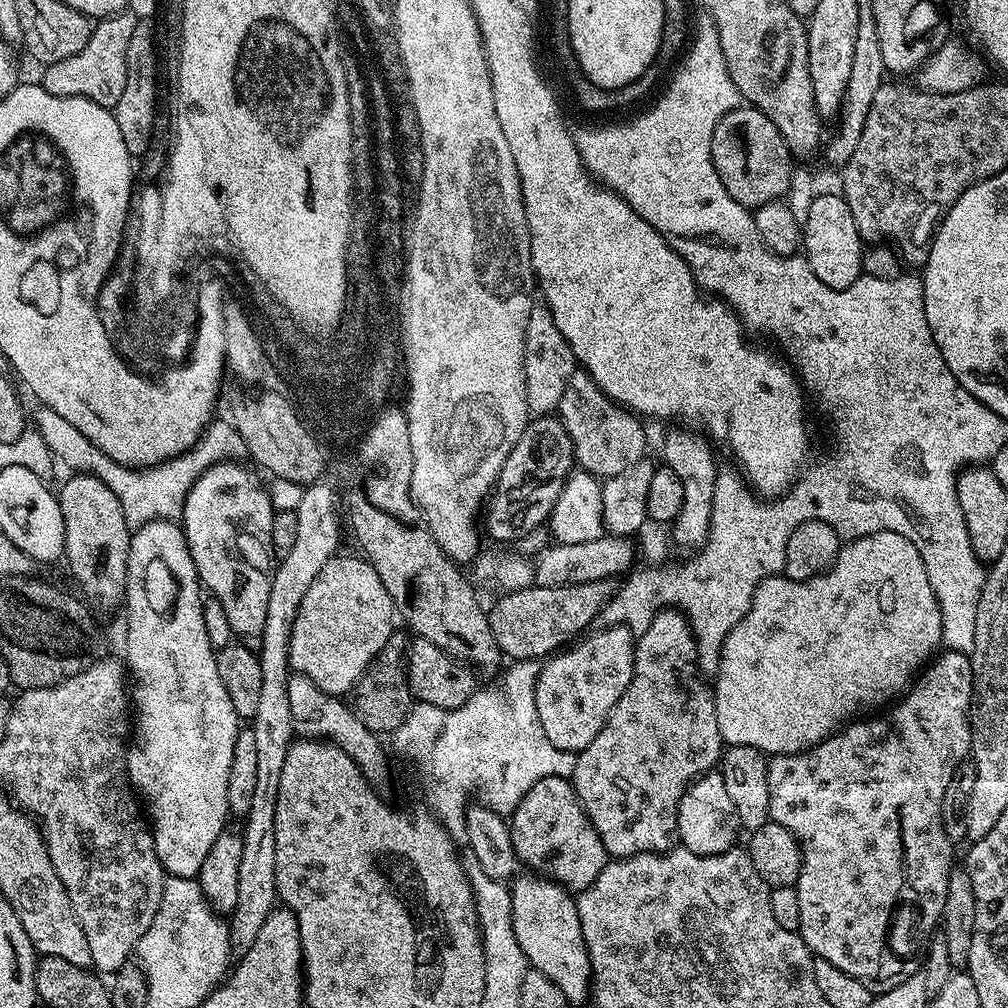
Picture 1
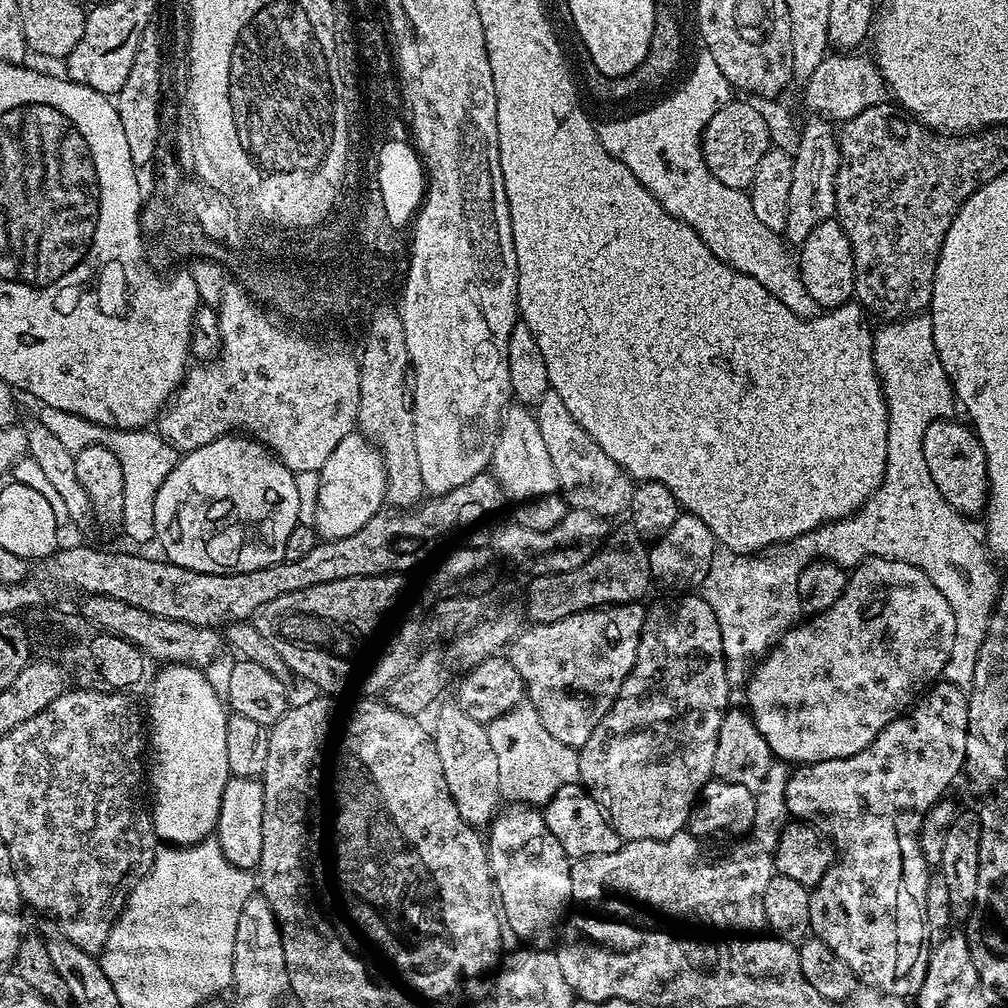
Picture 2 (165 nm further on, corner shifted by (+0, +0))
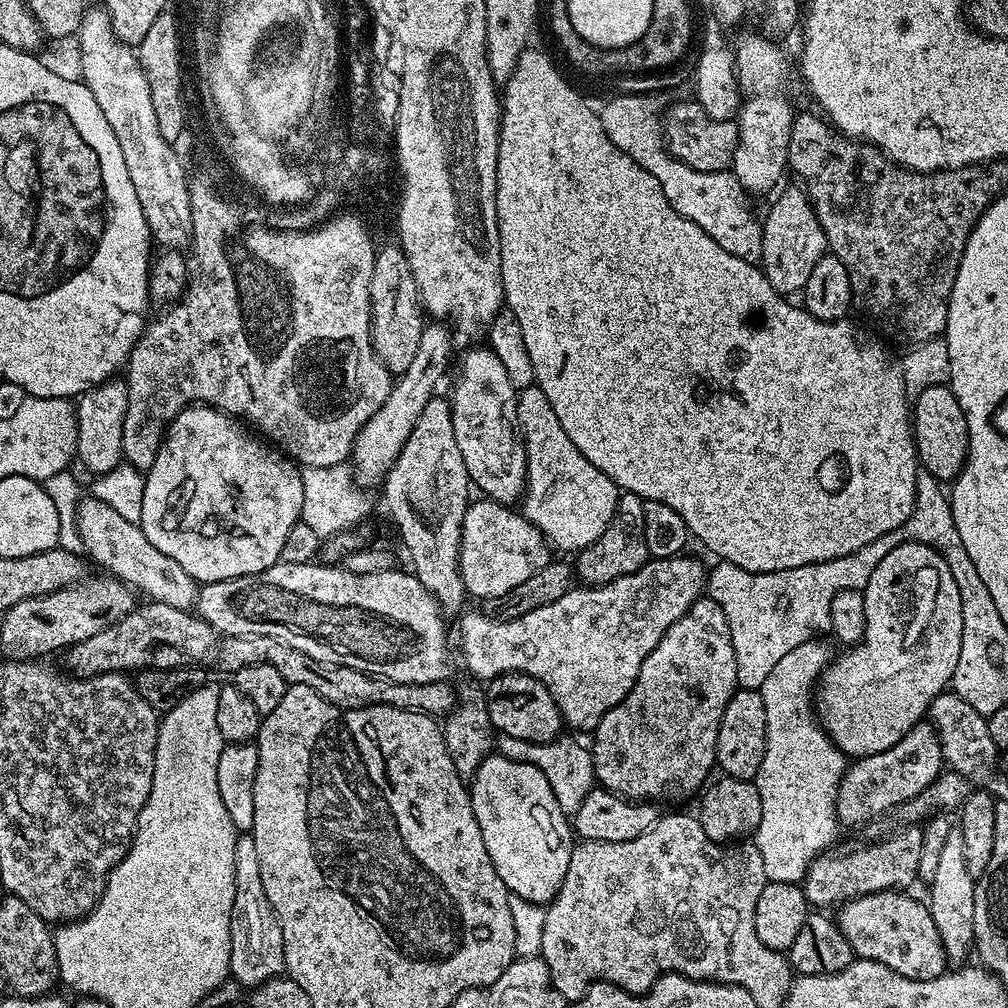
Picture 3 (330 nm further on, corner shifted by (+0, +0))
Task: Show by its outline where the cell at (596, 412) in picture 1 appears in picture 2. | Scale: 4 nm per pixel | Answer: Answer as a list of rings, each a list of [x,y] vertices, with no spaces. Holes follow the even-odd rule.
[[[549,391],[541,398],[540,403],[535,405],[536,421],[538,422],[538,430],[542,430],[542,442],[546,442],[546,450],[550,454],[550,462],[554,462],[554,470],[558,474],[562,488],[562,495],[573,509],[581,512],[592,512],[596,516],[605,518],[613,518],[619,512],[627,513],[632,507],[632,490],[634,481],[624,468],[610,458],[610,454],[606,454],[598,447],[590,438],[590,434],[586,434],[586,430],[582,430],[582,426],[578,424],[570,414],[570,410],[566,408],[566,402],[558,396],[554,391]]]

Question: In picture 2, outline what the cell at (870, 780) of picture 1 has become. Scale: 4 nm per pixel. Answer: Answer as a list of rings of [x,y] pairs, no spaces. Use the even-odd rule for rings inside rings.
[[[936,682],[917,699],[907,712],[890,721],[880,731],[878,738],[874,742],[870,742],[870,746],[866,746],[866,750],[858,750],[858,754],[854,754],[850,758],[834,758],[833,760],[799,765],[788,777],[786,806],[788,807],[789,817],[800,822],[819,822],[828,839],[836,845],[836,860],[830,866],[830,870],[826,870],[826,874],[822,874],[822,878],[816,883],[816,887],[811,889],[811,935],[816,936],[822,942],[826,942],[826,946],[830,946],[830,950],[834,950],[834,954],[838,954],[838,958],[842,958],[842,962],[846,962],[846,966],[850,966],[850,970],[854,970],[857,981],[865,988],[877,988],[879,992],[912,998],[920,991],[922,982],[926,978],[930,952],[926,947],[928,928],[924,923],[926,922],[926,886],[930,875],[930,865],[920,849],[920,827],[930,809],[939,800],[945,799],[947,792],[944,791],[955,782],[956,775],[959,772],[961,775],[965,771],[964,759],[966,758],[967,737],[968,696],[965,689],[959,688],[957,684]]]

